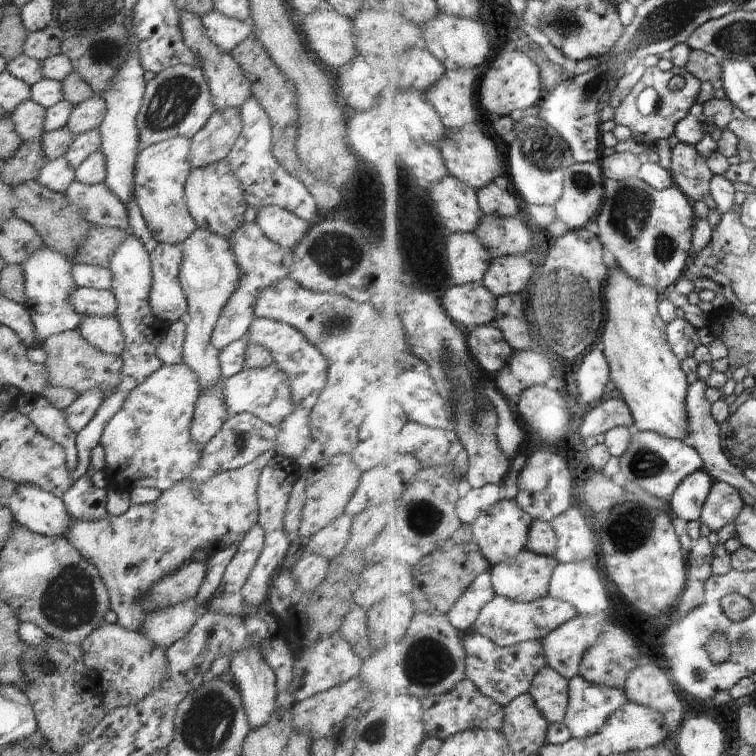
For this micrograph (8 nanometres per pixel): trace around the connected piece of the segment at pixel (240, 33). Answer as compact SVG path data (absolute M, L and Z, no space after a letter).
M214 10L201 19L206 37L223 54L229 54L238 44L247 40L252 33L250 23L230 19Z

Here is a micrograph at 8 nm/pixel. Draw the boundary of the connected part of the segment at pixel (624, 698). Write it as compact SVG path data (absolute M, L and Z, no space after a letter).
M581 675L570 682L571 703L567 713L565 724L570 728L573 737L584 739L599 734L612 719L612 716L620 711L620 708L627 706L629 697L624 689L604 687L592 683Z

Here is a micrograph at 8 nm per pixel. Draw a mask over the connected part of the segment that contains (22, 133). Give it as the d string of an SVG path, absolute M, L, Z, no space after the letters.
M31 99L23 101L11 114L9 118L14 124L16 133L22 141L40 139L43 134L42 124L45 109Z

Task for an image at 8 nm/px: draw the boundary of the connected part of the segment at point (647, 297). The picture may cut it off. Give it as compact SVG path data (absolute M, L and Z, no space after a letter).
M618 266L612 267L612 284L608 286L608 312L610 324L604 332L604 352L611 363L611 376L616 382L617 393L621 395L630 406L635 417L635 428L639 431L654 432L662 437L686 440L689 436L689 415L687 399L691 391L688 374L682 368L680 358L670 345L667 329L668 323L660 313L661 297L658 292L644 287L631 276L625 274Z

